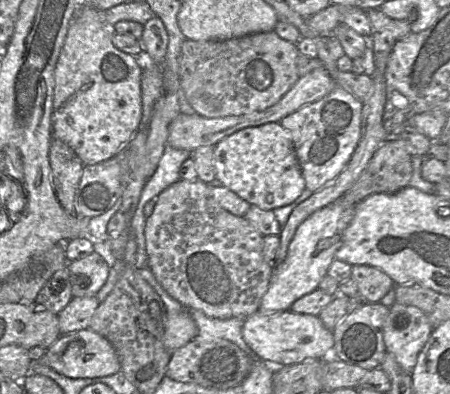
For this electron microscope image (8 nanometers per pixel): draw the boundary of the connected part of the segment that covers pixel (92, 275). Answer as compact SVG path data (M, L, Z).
M96 252L68 263L72 297L96 296L105 284L109 267Z

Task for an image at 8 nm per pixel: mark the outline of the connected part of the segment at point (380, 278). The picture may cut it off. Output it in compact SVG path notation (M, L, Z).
M369 265L352 266L351 278L357 283L359 294L369 303L380 302L396 286L386 273Z

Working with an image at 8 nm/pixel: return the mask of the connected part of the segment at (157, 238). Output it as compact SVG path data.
M199 179L178 180L155 199L153 212L146 218L145 247L147 267L164 290L184 307L200 310L210 318L247 318L256 313L273 270L263 256L264 236L244 217L223 209L214 200L209 185Z

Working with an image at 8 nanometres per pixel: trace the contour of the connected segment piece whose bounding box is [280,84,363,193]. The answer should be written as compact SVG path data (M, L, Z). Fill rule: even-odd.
M336 84L322 99L284 117L280 124L291 134L305 180L305 189L316 192L345 168L361 137L363 103Z

